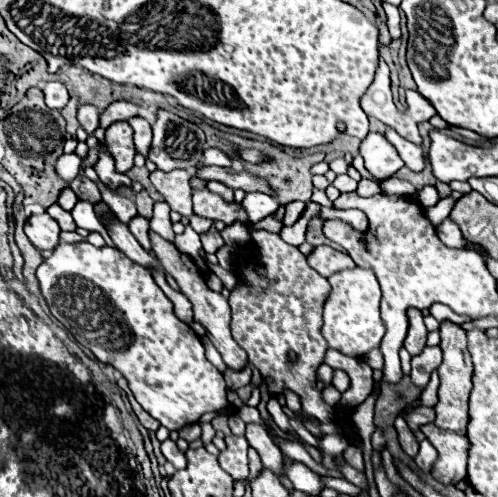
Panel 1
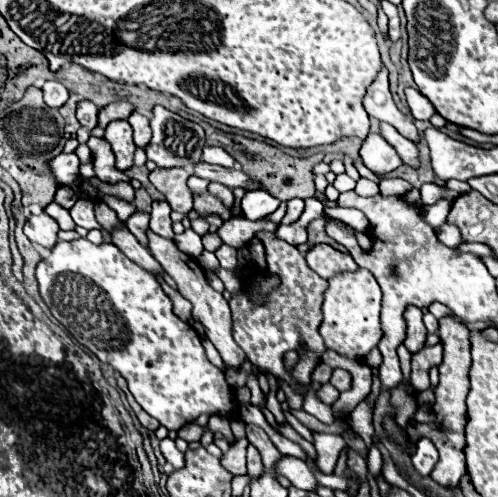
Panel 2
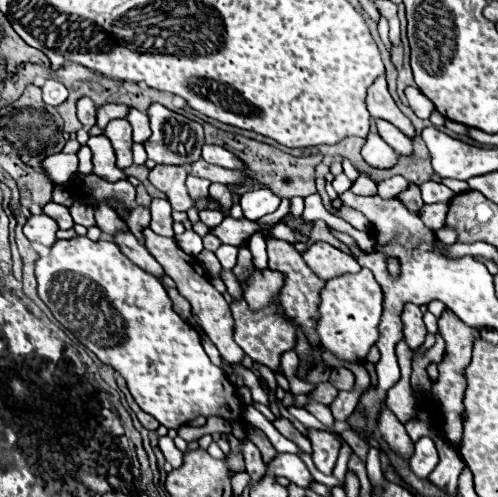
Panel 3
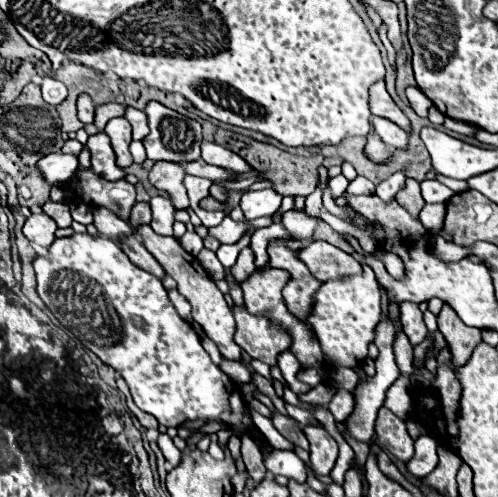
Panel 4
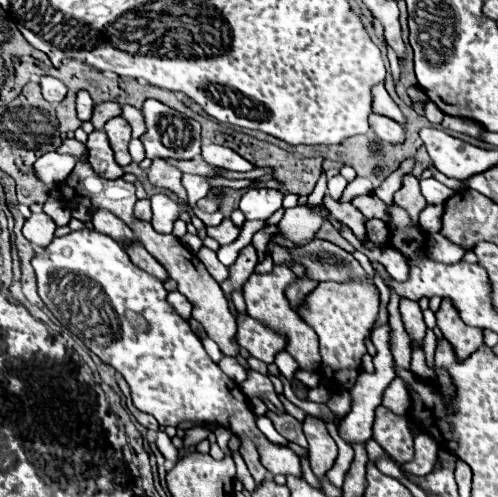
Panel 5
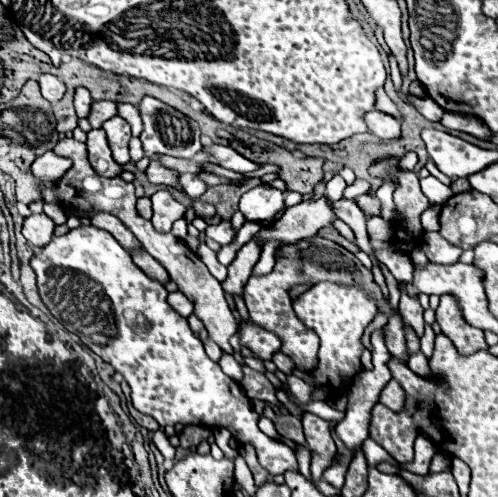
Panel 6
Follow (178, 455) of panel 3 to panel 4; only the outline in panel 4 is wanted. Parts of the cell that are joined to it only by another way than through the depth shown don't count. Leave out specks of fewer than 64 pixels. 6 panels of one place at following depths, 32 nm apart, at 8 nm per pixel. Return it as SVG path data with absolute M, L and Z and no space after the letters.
M162 434L162 436L158 438L158 446L160 446L164 458L166 458L172 466L178 466L178 464L180 464L180 460L182 460L182 452L174 446L174 442L172 442L172 438L170 438L168 434Z

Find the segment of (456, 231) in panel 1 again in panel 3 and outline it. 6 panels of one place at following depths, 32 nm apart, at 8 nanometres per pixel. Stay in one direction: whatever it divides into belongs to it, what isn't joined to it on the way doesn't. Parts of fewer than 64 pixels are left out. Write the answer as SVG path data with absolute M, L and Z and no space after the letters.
M442 226L440 230L436 230L436 236L438 236L440 242L444 242L444 244L448 244L448 246L458 242L458 234L456 234L456 230L450 228L450 226Z

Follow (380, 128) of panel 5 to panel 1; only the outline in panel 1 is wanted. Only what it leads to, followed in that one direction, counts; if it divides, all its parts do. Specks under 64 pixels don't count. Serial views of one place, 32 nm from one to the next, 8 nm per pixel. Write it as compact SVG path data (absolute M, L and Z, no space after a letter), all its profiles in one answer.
M388 128L384 136L386 136L386 140L398 150L400 158L404 160L404 164L406 164L412 172L422 172L422 170L424 170L424 166L426 166L426 156L424 156L424 150L422 150L420 146L404 140L404 138L402 138L396 130L392 130L392 128Z

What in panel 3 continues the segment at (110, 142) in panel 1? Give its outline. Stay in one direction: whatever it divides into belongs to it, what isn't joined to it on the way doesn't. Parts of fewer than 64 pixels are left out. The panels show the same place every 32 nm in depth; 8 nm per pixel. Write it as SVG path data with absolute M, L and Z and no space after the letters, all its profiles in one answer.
M112 120L108 122L104 130L106 138L112 142L112 148L116 152L116 166L128 168L132 166L132 126L128 120Z

